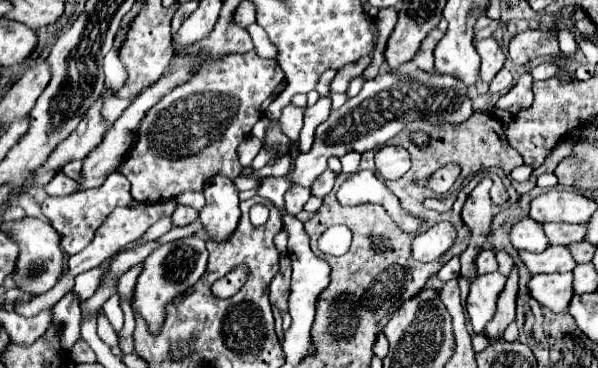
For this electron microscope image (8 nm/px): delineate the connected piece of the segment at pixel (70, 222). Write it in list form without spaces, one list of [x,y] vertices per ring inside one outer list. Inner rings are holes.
[[[115,171],[107,177],[107,181],[97,187],[97,189],[87,189],[87,191],[81,191],[81,195],[71,195],[71,197],[47,197],[41,205],[41,211],[43,215],[49,219],[49,223],[59,231],[63,233],[63,251],[67,255],[75,255],[79,253],[81,249],[85,249],[85,245],[89,245],[89,241],[93,239],[93,233],[97,229],[97,225],[101,225],[101,221],[105,221],[105,217],[117,207],[129,207],[129,181],[123,173]],[[79,227],[81,227],[81,235],[79,235]]]

